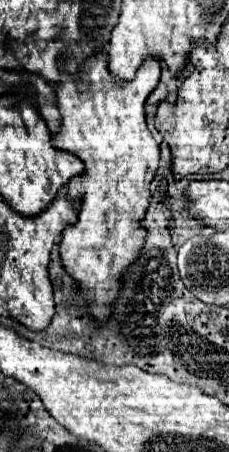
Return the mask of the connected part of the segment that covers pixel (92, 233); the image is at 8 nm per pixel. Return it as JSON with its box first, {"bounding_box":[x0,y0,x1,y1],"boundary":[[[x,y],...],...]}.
{"bounding_box":[51,49,161,323],"boundary":[[[105,49],[87,57],[77,75],[71,75],[65,69],[63,57],[59,57],[57,63],[61,69],[61,81],[55,85],[55,97],[57,97],[59,113],[61,113],[61,127],[55,135],[51,135],[51,141],[53,141],[53,147],[65,149],[77,155],[85,163],[85,171],[77,177],[71,177],[71,183],[69,183],[69,193],[75,197],[81,195],[81,211],[79,211],[77,223],[65,227],[59,253],[67,273],[79,281],[87,299],[91,301],[91,309],[89,309],[91,315],[103,323],[107,315],[111,313],[111,303],[117,299],[117,293],[121,287],[119,277],[129,267],[129,263],[135,261],[135,257],[139,255],[145,243],[145,229],[139,225],[139,219],[143,219],[149,207],[149,201],[151,201],[149,183],[153,181],[155,169],[159,167],[159,145],[155,143],[155,139],[151,137],[147,129],[145,103],[151,91],[159,83],[161,67],[153,55],[145,57],[135,79],[123,81],[111,73],[109,55]]]}

